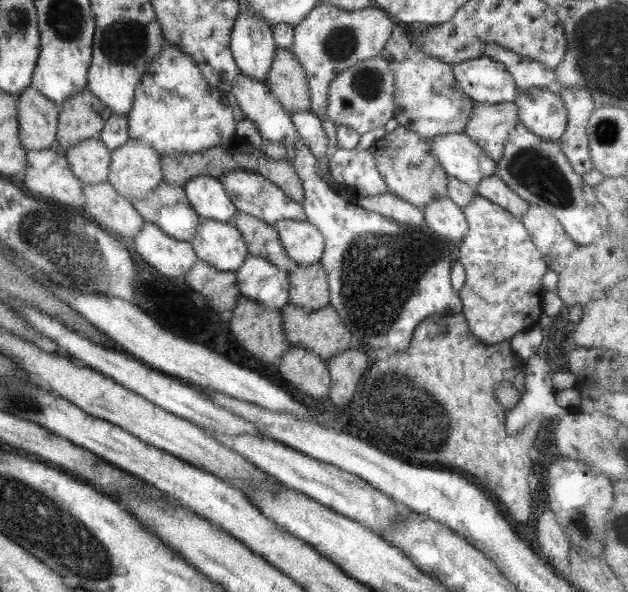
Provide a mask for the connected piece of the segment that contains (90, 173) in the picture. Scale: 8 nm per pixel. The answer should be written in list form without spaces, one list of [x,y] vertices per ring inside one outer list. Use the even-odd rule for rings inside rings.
[[[86,139],[75,143],[64,155],[72,172],[84,184],[108,181],[111,152],[100,139]]]

